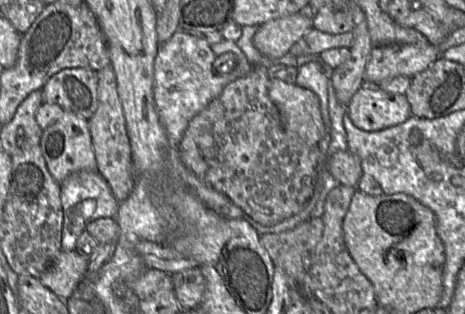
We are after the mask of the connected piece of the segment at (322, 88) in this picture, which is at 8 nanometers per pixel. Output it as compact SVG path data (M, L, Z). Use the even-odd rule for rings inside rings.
M322 60L308 62L298 68L295 85L311 90L319 99L320 111L325 128L325 135L331 135L331 121L328 110L329 77L323 73Z

